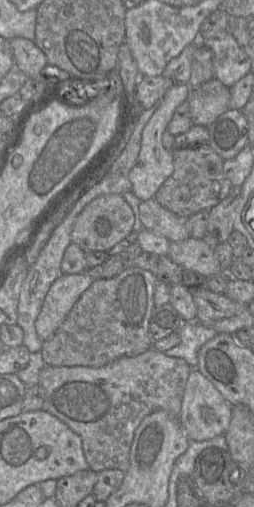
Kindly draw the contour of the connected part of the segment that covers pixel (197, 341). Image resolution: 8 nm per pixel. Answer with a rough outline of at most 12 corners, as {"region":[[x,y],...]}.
{"region":[[198,321],[184,322],[180,343],[164,354],[182,358],[191,368],[200,348],[217,334]]}

